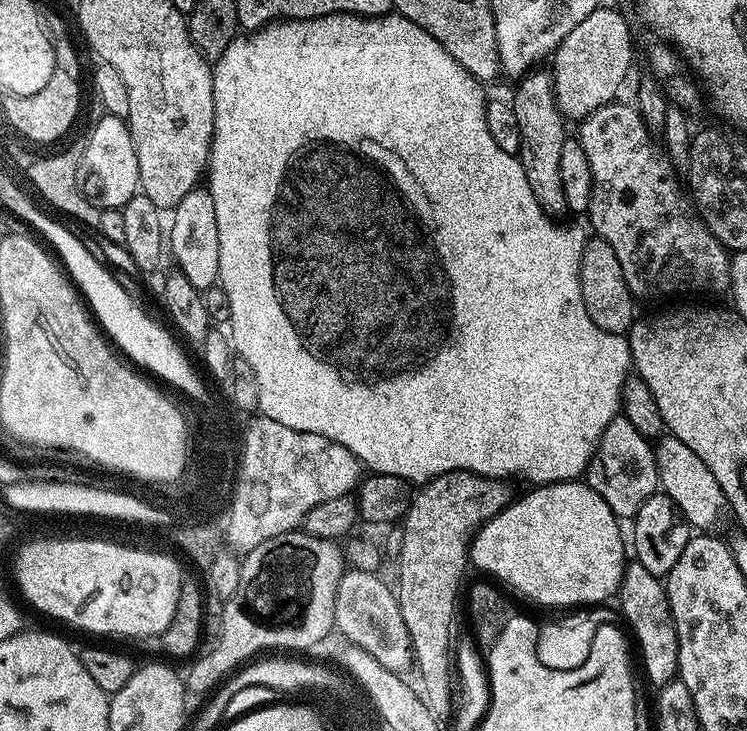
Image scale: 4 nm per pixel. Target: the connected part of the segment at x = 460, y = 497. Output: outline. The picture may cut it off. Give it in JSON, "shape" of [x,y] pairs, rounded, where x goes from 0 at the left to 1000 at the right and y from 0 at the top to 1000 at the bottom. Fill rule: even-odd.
{"shape":[[[620,643],[613,646],[593,646],[589,651],[584,651],[580,657],[572,658],[553,677],[552,691],[546,694],[546,705],[538,713],[541,721],[541,735],[535,739],[535,804],[533,803],[533,817],[535,822],[535,832],[538,837],[538,847],[544,854],[544,859],[549,867],[549,878],[552,880],[552,889],[556,897],[556,918],[562,918],[562,936],[565,951],[570,966],[577,974],[593,977],[593,974],[604,975],[608,969],[608,952],[605,958],[605,852],[610,848],[610,819],[617,819],[618,804],[616,810],[616,798],[621,793],[621,781],[629,777],[629,751],[633,737],[639,728],[647,722],[652,711],[660,711],[663,706],[675,695],[679,695],[688,683],[688,674],[679,668],[676,658],[669,654],[660,654],[657,651],[643,651],[637,646],[622,646]]]}

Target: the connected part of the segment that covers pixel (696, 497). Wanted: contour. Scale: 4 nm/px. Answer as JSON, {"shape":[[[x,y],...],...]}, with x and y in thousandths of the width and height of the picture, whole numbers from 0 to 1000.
{"shape":[[[898,594],[885,595],[877,603],[876,620],[888,677],[897,680],[900,688],[905,691],[928,724],[952,724],[948,721],[952,720],[959,699],[964,694],[968,696],[972,685],[956,648],[950,648],[945,632],[940,632],[940,627],[934,627],[934,621],[929,621],[924,610],[918,610],[918,605],[913,605]]]}

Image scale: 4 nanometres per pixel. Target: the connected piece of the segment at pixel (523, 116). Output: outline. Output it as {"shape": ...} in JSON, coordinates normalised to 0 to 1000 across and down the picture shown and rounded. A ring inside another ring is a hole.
{"shape":[[[714,97],[695,111],[696,122],[691,126],[691,134],[684,135],[685,152],[691,160],[691,171],[696,175],[696,226],[704,233],[704,249],[710,249],[710,260],[715,263],[715,271],[722,279],[722,285],[730,293],[738,290],[755,290],[758,280],[755,276],[752,245],[748,242],[748,223],[754,194],[758,190],[758,168],[743,145],[743,134],[739,129],[739,107],[732,97]]]}

